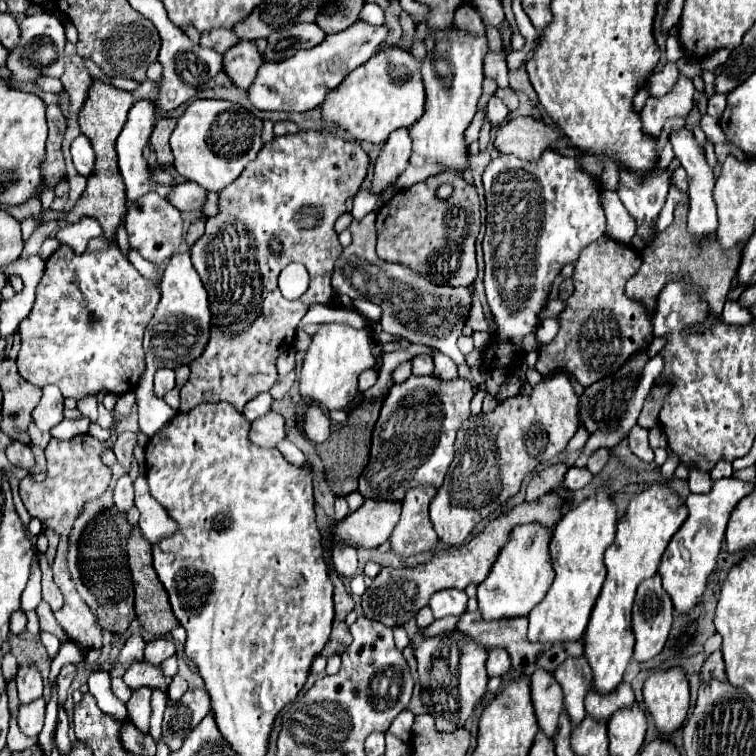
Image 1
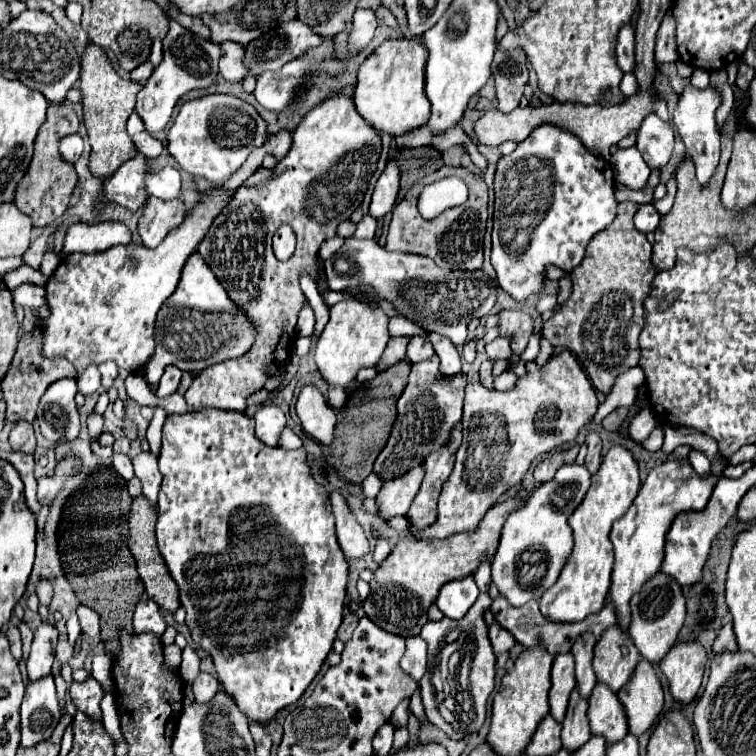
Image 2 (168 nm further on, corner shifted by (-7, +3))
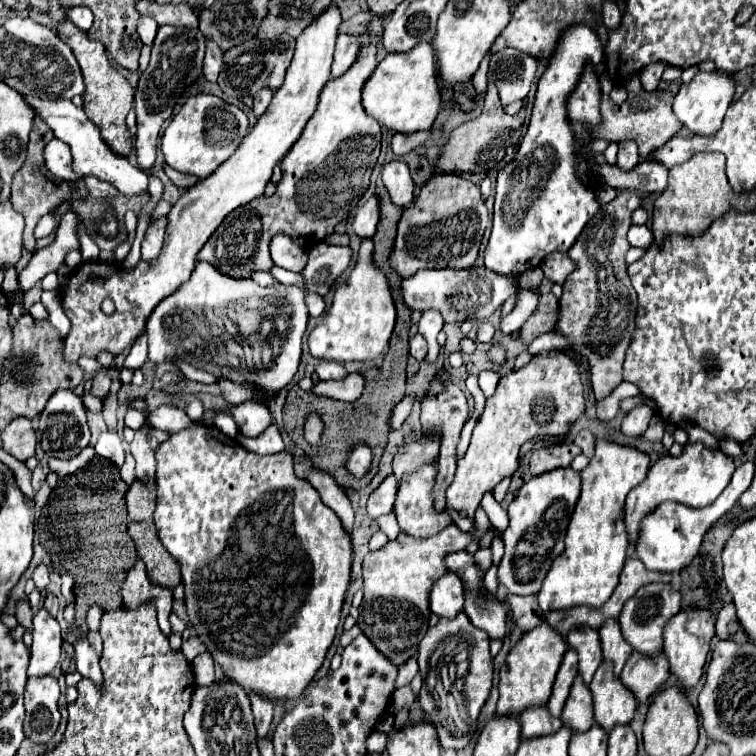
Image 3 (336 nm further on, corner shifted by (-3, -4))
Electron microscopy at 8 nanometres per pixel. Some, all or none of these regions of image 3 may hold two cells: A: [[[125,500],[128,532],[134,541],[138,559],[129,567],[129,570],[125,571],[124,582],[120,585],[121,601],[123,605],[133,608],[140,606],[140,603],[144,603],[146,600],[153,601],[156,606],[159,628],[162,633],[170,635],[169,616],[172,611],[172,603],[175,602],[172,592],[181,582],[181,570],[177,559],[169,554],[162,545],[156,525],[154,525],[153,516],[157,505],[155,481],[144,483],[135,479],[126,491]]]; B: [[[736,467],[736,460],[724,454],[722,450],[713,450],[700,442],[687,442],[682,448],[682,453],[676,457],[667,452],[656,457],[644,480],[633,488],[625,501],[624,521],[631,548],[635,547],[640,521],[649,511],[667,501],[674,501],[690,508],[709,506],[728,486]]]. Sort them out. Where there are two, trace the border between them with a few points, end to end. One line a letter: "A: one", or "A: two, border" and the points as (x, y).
A: two, border (138, 557), (144, 563), (147, 576), (152, 581), (162, 586), (167, 586), (172, 590)
B: one

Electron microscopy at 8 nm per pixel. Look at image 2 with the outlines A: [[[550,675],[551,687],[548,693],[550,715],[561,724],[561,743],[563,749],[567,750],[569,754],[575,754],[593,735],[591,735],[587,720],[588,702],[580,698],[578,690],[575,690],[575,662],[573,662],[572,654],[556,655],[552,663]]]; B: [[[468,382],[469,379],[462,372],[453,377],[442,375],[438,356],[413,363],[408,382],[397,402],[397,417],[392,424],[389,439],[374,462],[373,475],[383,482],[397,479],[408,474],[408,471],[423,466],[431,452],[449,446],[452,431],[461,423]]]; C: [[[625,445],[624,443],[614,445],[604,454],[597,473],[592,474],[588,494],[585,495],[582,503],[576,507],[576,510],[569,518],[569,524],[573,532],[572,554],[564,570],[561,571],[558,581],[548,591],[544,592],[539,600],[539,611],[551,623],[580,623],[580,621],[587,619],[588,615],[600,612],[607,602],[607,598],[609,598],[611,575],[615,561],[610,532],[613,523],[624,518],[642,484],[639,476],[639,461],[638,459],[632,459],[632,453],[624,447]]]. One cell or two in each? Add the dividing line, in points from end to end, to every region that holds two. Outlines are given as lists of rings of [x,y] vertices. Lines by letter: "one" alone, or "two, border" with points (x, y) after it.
A: two, border (574, 690), (569, 694), (567, 709), (561, 724)
B: one
C: one

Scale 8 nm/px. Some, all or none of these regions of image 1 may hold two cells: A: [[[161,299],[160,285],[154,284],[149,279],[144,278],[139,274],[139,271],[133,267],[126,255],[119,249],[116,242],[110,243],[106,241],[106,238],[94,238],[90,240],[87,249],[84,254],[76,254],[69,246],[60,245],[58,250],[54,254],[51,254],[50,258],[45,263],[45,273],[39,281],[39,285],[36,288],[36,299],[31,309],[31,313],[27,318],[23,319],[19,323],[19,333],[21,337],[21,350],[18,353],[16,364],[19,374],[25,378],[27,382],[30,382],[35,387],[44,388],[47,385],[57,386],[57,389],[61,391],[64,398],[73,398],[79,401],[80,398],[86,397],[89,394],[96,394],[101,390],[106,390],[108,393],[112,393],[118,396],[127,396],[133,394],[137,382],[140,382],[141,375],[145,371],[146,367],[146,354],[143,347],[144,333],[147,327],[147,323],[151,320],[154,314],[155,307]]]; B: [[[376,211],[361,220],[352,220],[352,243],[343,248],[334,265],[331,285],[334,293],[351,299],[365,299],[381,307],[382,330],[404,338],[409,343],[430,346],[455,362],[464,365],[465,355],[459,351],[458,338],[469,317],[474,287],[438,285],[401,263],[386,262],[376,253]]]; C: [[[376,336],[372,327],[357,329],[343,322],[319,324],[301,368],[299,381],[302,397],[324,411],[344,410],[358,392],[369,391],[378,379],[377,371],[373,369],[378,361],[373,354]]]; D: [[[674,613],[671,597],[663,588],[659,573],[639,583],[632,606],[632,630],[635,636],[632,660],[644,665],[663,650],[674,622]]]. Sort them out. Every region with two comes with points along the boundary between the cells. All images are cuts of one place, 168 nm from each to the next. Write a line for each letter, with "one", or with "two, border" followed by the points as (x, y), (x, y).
A: one
B: one
C: two, border (372, 369), (367, 368), (358, 376), (358, 391)
D: one

